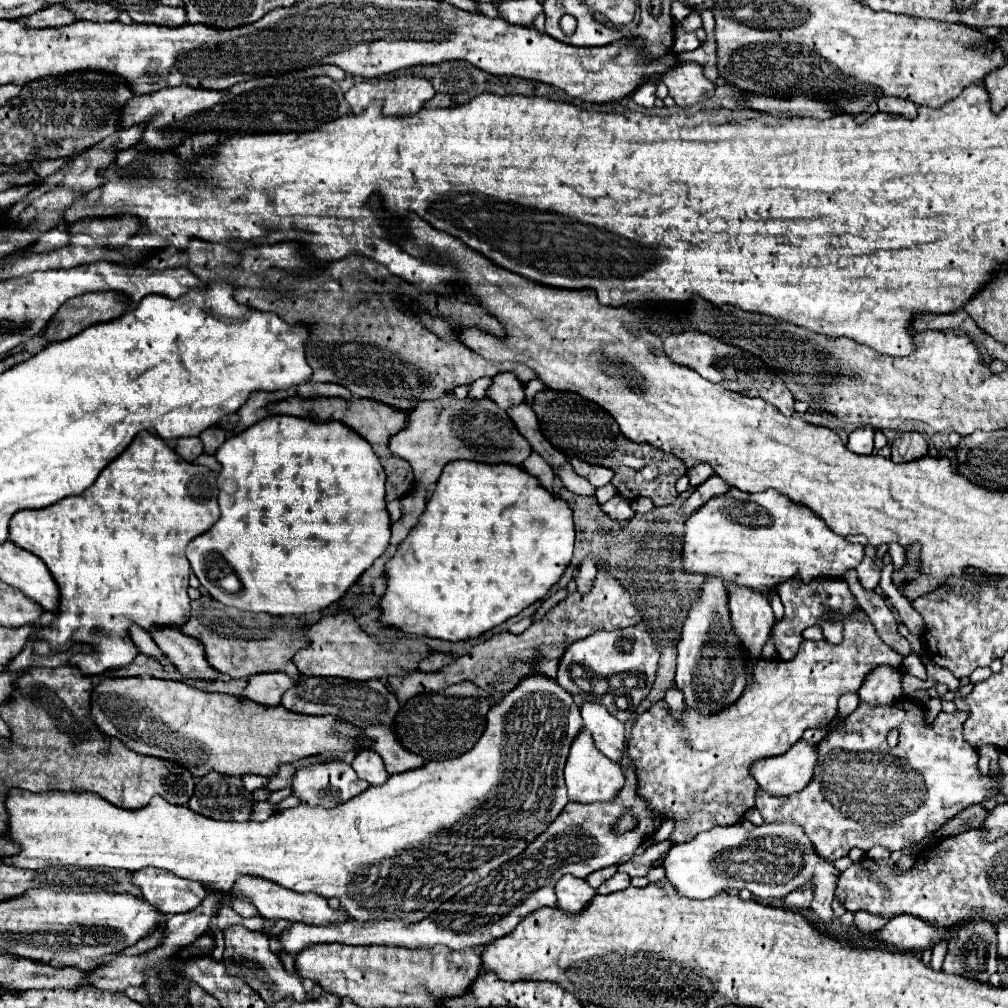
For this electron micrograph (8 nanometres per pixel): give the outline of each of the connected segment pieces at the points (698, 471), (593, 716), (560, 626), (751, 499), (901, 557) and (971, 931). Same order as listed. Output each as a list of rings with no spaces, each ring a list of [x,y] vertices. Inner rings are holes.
[[[697,464],[697,468],[687,470],[687,476],[689,476],[689,484],[695,488],[703,484],[709,476],[713,476],[713,468],[709,464]]]
[[[583,702],[581,716],[583,716],[585,728],[593,734],[597,748],[613,762],[619,762],[625,752],[623,724],[613,714],[609,714],[607,708],[599,702]]]
[[[605,562],[597,564],[597,578],[593,580],[593,588],[589,594],[571,592],[563,602],[559,602],[553,610],[549,610],[543,620],[531,624],[521,634],[501,632],[493,638],[473,646],[473,650],[461,658],[457,658],[451,666],[443,668],[435,674],[423,674],[413,672],[413,676],[399,676],[389,678],[391,686],[397,692],[397,698],[409,700],[409,696],[415,696],[417,692],[431,692],[441,690],[451,684],[461,684],[465,680],[477,684],[487,694],[507,694],[513,690],[523,678],[541,674],[551,680],[557,680],[557,668],[559,662],[567,650],[567,646],[575,640],[583,640],[589,634],[597,630],[619,630],[625,626],[633,626],[641,620],[641,614],[635,610],[627,590],[621,586],[621,582],[607,570]]]
[[[737,488],[721,496],[721,500],[709,500],[705,508],[699,508],[685,524],[685,542],[683,542],[683,570],[701,576],[721,576],[721,580],[747,586],[759,592],[771,590],[771,586],[779,586],[789,578],[797,578],[801,582],[811,582],[819,578],[827,580],[843,580],[845,572],[853,570],[863,554],[863,546],[849,544],[845,538],[829,532],[827,524],[805,504],[791,500],[775,490],[767,490],[761,494],[747,494]]]
[[[891,544],[889,546],[889,554],[891,554],[891,560],[893,560],[893,570],[901,568],[905,564],[905,552],[899,544]]]
[[[975,920],[957,930],[949,940],[949,950],[943,962],[943,972],[961,974],[987,982],[997,972],[997,932],[985,920]]]

